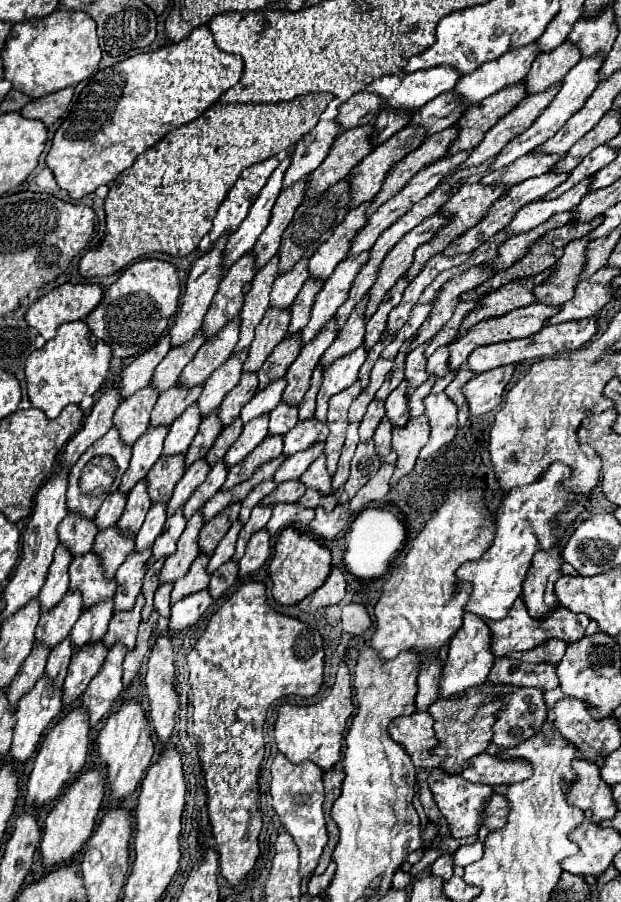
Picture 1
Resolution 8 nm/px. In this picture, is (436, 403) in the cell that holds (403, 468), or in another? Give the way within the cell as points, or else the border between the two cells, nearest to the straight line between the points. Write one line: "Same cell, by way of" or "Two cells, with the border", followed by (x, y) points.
Two cells, with the border (418, 459), (420, 451), (425, 447), (425, 444), (427, 444), (430, 436), (429, 419), (425, 413)

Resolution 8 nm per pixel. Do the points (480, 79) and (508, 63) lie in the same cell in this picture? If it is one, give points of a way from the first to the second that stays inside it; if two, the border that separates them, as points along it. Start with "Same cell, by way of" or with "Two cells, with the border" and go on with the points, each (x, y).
Same cell, by way of (495, 73)

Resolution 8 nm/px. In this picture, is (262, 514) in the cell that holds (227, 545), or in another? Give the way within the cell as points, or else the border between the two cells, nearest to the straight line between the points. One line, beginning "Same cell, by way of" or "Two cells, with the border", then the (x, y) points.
Two cells, with the border (232, 559), (236, 550), (237, 538), (239, 532), (241, 531), (241, 528), (243, 528), (244, 526), (244, 523)

